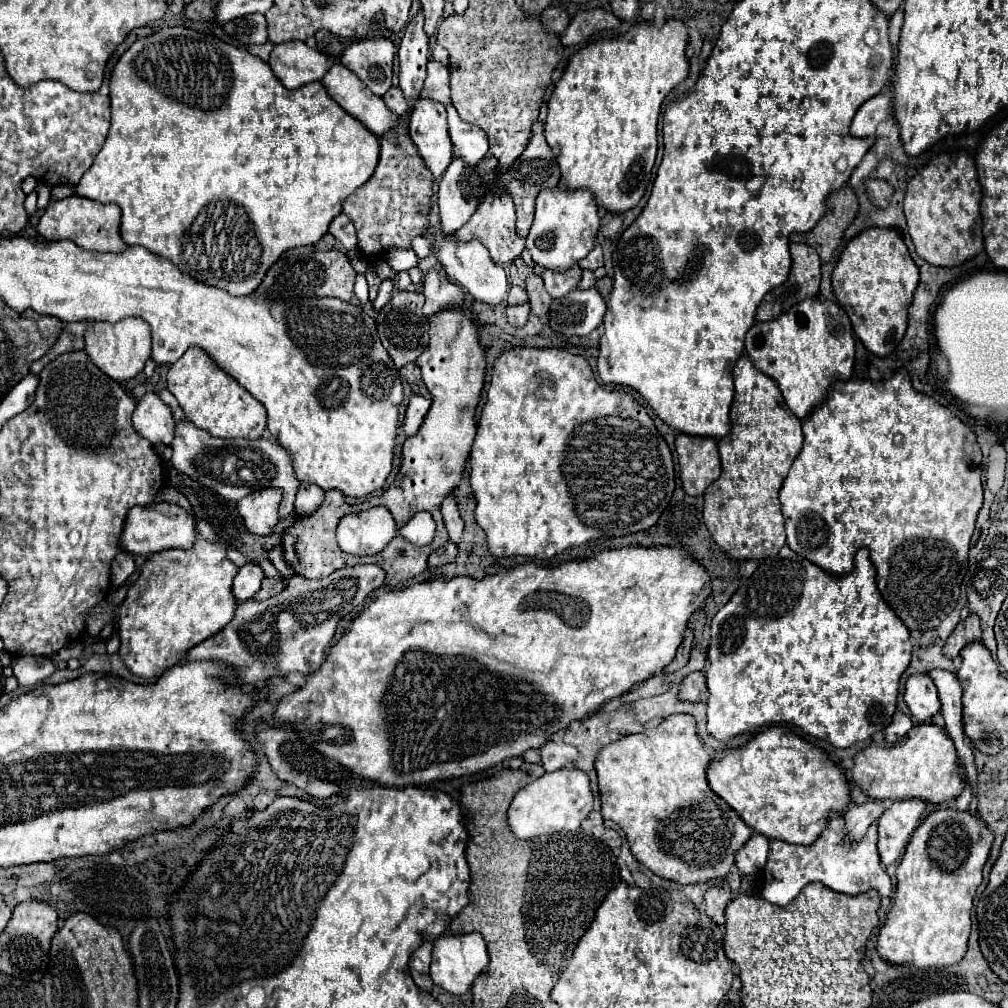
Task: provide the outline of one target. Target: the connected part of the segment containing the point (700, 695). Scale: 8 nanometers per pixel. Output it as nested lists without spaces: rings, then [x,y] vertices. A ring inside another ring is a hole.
[[[695,671],[683,679],[679,689],[679,699],[705,701],[705,695],[707,695],[707,685],[705,685],[703,671]]]

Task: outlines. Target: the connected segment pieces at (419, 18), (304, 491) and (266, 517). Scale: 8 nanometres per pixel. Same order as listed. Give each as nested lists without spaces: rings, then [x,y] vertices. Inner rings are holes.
[[[419,11],[413,21],[405,27],[403,39],[399,43],[399,87],[405,97],[413,103],[425,81],[425,65],[429,61],[429,39],[423,31],[423,11]]]
[[[301,483],[297,499],[295,499],[295,511],[299,515],[311,515],[317,511],[317,505],[323,503],[325,491],[313,483]]]
[[[261,489],[237,503],[239,515],[245,521],[245,527],[255,535],[271,535],[279,523],[279,489]]]

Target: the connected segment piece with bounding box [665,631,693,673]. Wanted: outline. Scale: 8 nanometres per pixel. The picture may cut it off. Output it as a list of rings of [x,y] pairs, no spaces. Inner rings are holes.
[[[687,631],[687,635],[685,635],[685,639],[683,639],[681,647],[677,649],[677,657],[673,659],[673,663],[671,663],[671,665],[667,665],[667,667],[665,667],[665,673],[675,673],[675,671],[679,671],[681,667],[685,667],[685,665],[687,665],[687,661],[689,661],[691,647],[693,647],[693,633],[691,633],[691,631]]]

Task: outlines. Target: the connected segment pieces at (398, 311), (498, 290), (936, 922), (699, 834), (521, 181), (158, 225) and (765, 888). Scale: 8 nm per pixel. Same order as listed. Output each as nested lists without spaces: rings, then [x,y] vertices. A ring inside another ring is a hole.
[[[393,289],[391,301],[387,301],[387,305],[379,311],[377,331],[397,369],[415,361],[421,351],[429,345],[429,319],[423,313],[423,293]]]
[[[433,233],[433,251],[437,261],[443,265],[443,269],[447,271],[447,275],[451,279],[455,279],[459,285],[463,285],[463,289],[475,299],[475,301],[483,301],[489,305],[505,305],[505,297],[507,297],[507,273],[501,265],[493,263],[489,259],[489,251],[477,243],[461,243],[455,239],[455,235],[445,235],[445,233]]]
[[[951,807],[933,811],[913,831],[895,873],[895,905],[887,913],[877,939],[877,951],[887,963],[909,963],[923,969],[949,967],[965,957],[973,897],[981,885],[981,869],[993,839],[993,831],[979,815]]]
[[[671,715],[655,727],[645,727],[635,735],[625,735],[615,743],[605,745],[595,759],[595,771],[601,795],[603,819],[615,821],[627,835],[633,857],[659,877],[681,885],[705,883],[725,877],[735,865],[737,849],[753,835],[739,815],[711,791],[707,783],[707,767],[711,755],[703,749],[691,715]]]
[[[545,123],[533,125],[533,137],[531,137],[525,153],[513,163],[513,167],[507,171],[507,175],[503,179],[503,185],[513,195],[513,203],[517,209],[517,233],[521,237],[525,237],[529,233],[529,227],[533,221],[533,211],[535,211],[535,199],[537,199],[539,191],[547,189],[547,187],[557,187],[561,181],[561,171],[559,171],[557,159],[555,159],[551,147],[547,145],[543,131],[545,131]]]
[[[165,27],[155,35],[139,39],[127,49],[115,65],[111,79],[111,129],[103,149],[97,153],[95,163],[83,175],[75,193],[99,203],[117,203],[121,207],[121,237],[127,245],[141,245],[153,255],[169,259],[179,271],[193,279],[225,289],[231,295],[251,295],[267,269],[287,251],[295,247],[315,245],[329,229],[331,221],[341,213],[343,201],[367,179],[377,167],[379,141],[357,119],[349,117],[325,91],[321,81],[303,85],[299,89],[287,89],[275,79],[269,63],[251,55],[247,49],[223,43],[215,36],[206,35],[185,27]]]
[[[839,813],[833,815],[827,823],[827,833],[817,839],[811,845],[789,845],[783,841],[771,841],[769,845],[769,859],[767,865],[755,875],[755,889],[757,893],[775,905],[789,905],[799,891],[813,883],[821,881],[825,887],[837,893],[857,895],[865,893],[869,889],[877,889],[881,897],[891,895],[891,879],[885,873],[885,867],[881,867],[879,853],[877,853],[877,827],[869,827],[867,835],[859,839],[859,843],[849,843],[845,847],[845,817]]]

